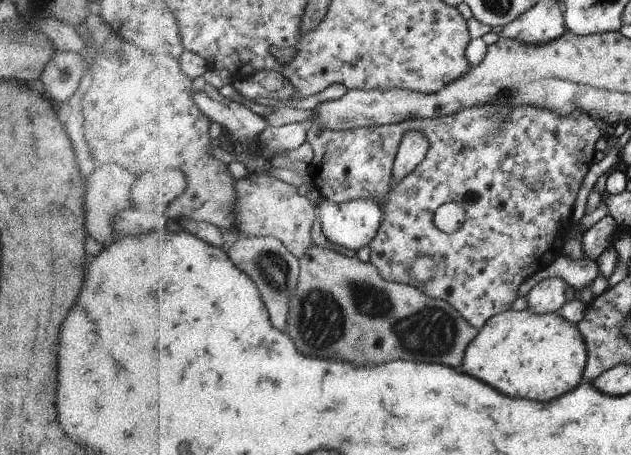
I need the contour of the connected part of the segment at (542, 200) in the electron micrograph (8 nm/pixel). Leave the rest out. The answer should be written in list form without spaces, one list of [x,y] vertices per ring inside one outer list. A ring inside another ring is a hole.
[[[485,103],[485,105],[479,105],[479,107],[469,107],[469,109],[463,109],[463,111],[455,113],[455,115],[449,115],[449,117],[437,117],[437,119],[415,118],[395,124],[359,127],[351,130],[325,130],[325,127],[317,125],[309,130],[309,141],[314,144],[316,151],[310,175],[323,199],[330,199],[335,203],[341,203],[362,198],[371,199],[373,197],[373,199],[381,201],[383,211],[385,211],[385,221],[383,221],[383,227],[381,227],[381,231],[379,231],[376,240],[370,247],[371,261],[379,268],[383,277],[391,282],[401,282],[402,284],[416,287],[419,291],[423,292],[423,295],[428,295],[433,299],[446,301],[457,309],[473,327],[480,330],[486,326],[486,323],[494,315],[511,309],[512,303],[518,297],[518,289],[523,281],[535,275],[538,271],[546,269],[563,255],[563,245],[565,245],[565,237],[567,237],[567,231],[569,231],[573,203],[575,203],[577,193],[581,189],[581,183],[583,183],[583,179],[587,175],[587,163],[589,163],[589,167],[593,163],[593,153],[596,153],[596,151],[593,151],[593,147],[595,147],[595,143],[597,143],[599,137],[601,137],[601,131],[599,131],[599,127],[589,117],[584,117],[579,121],[578,117],[572,115],[559,117],[553,111],[537,109],[537,107],[531,107],[531,105],[523,105],[523,107],[517,107],[517,109],[511,109],[509,106],[503,107],[503,105],[495,105],[495,103]],[[409,129],[419,129],[429,139],[429,151],[427,151],[427,157],[411,173],[408,173],[403,181],[398,182],[395,167],[397,167],[397,158],[400,152],[403,133],[409,131]],[[451,201],[457,201],[457,203],[463,205],[466,211],[466,219],[458,230],[447,234],[437,229],[433,220],[437,209],[444,203],[451,203]],[[417,257],[429,257],[435,263],[435,273],[433,273],[433,277],[427,283],[425,281],[417,283],[417,281],[413,281],[409,277],[407,267]]]

